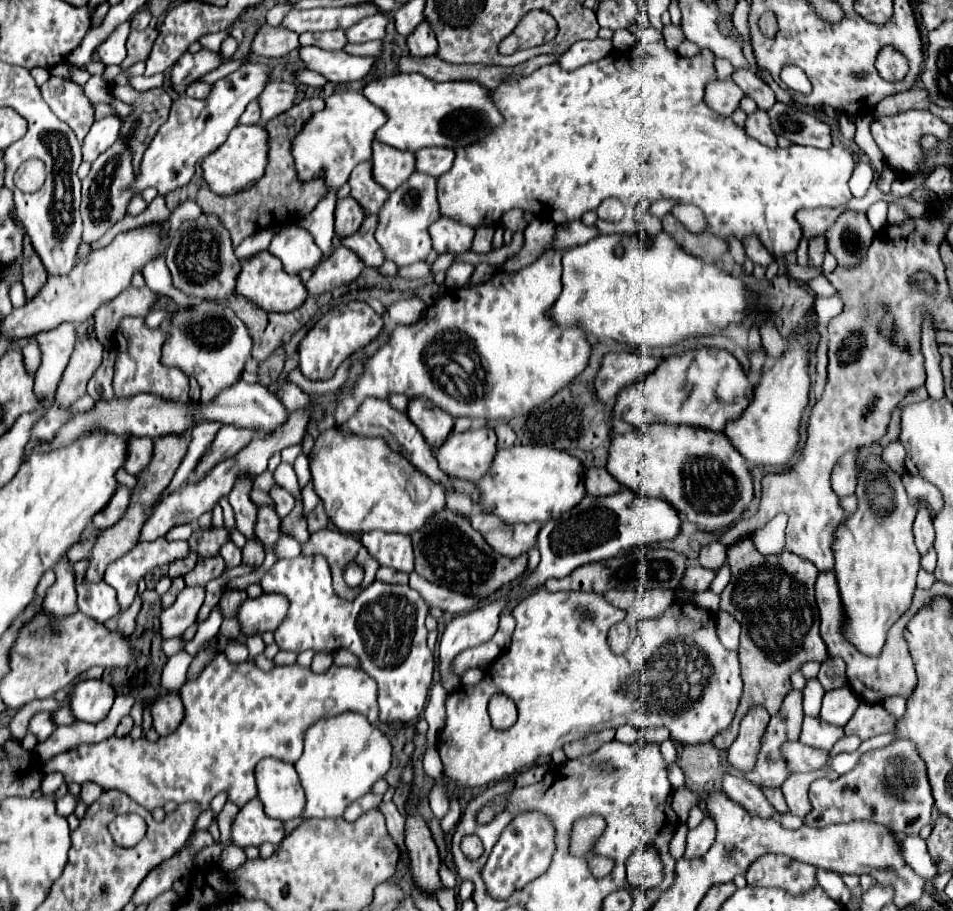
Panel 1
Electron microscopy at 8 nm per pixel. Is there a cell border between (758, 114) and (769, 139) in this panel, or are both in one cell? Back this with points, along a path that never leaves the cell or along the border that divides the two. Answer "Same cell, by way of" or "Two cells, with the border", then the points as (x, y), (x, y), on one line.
Same cell, by way of (763, 127)

